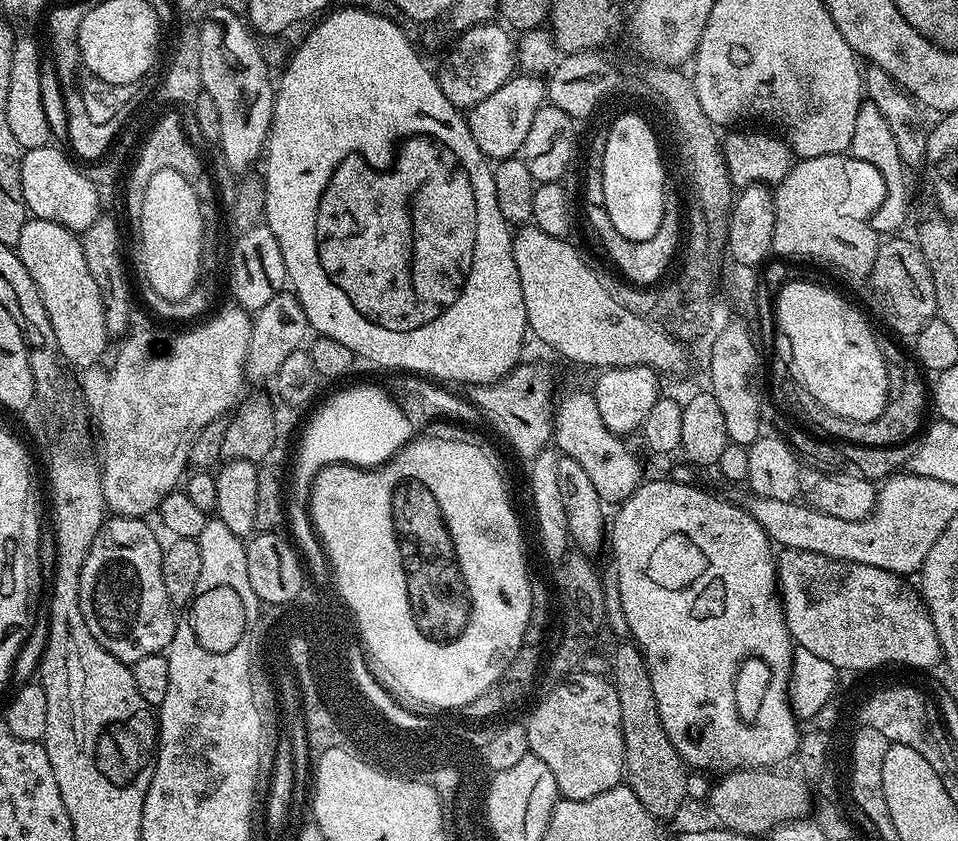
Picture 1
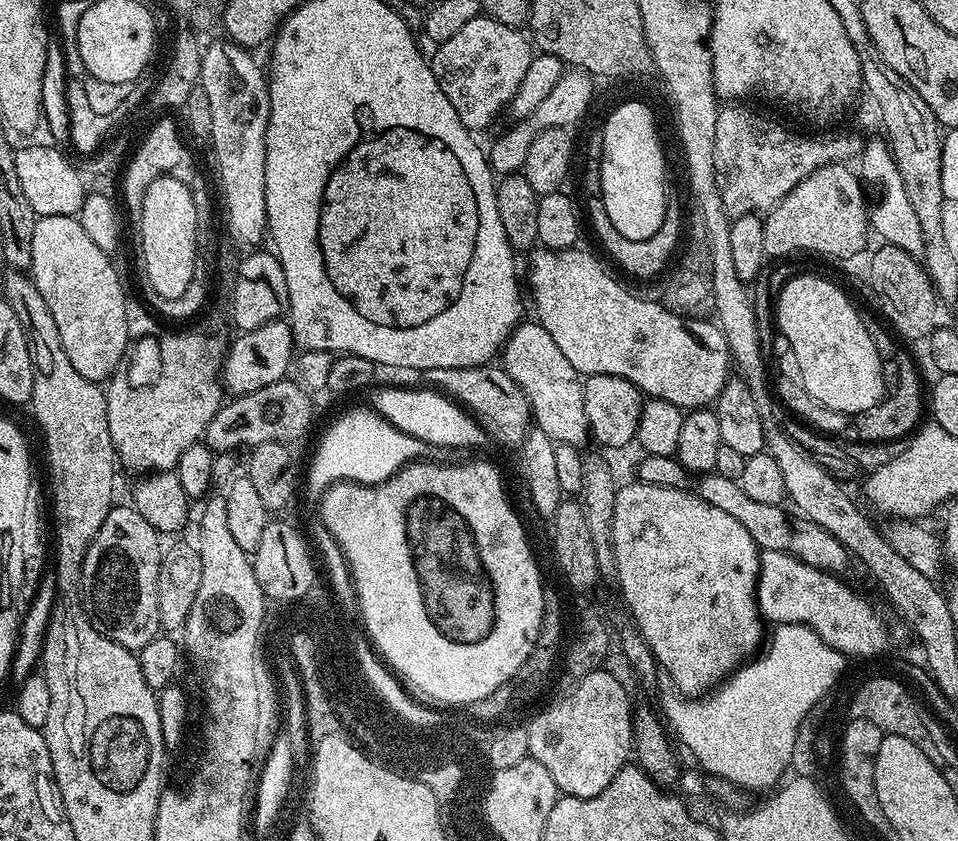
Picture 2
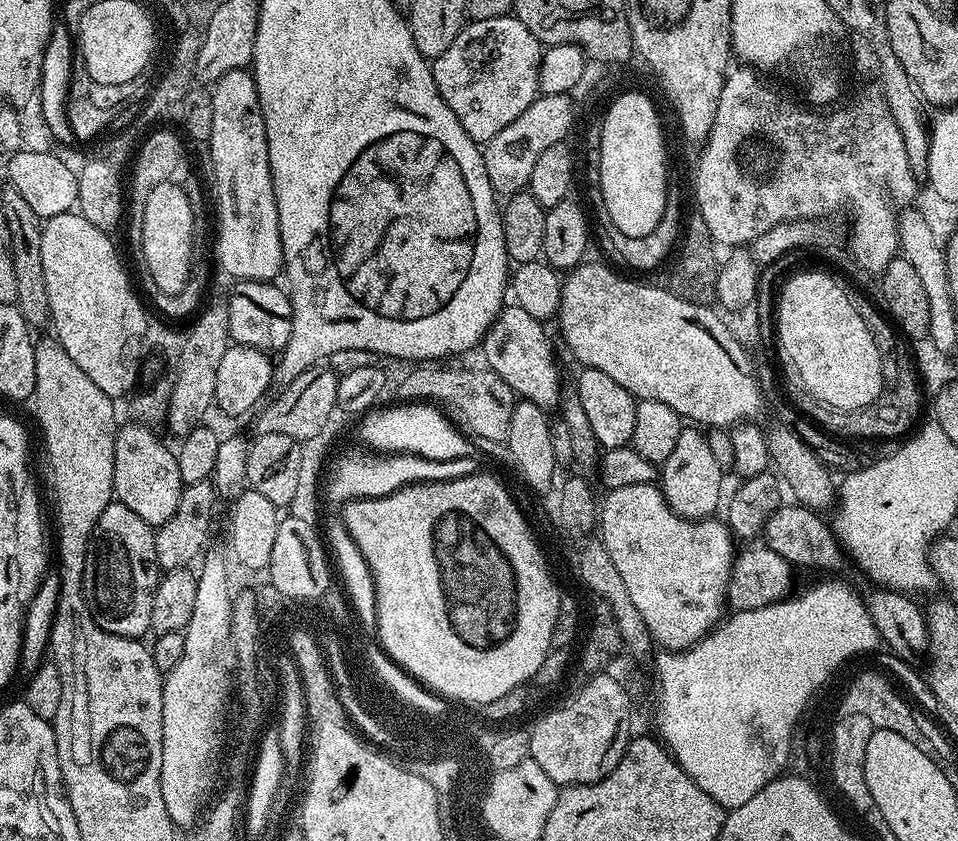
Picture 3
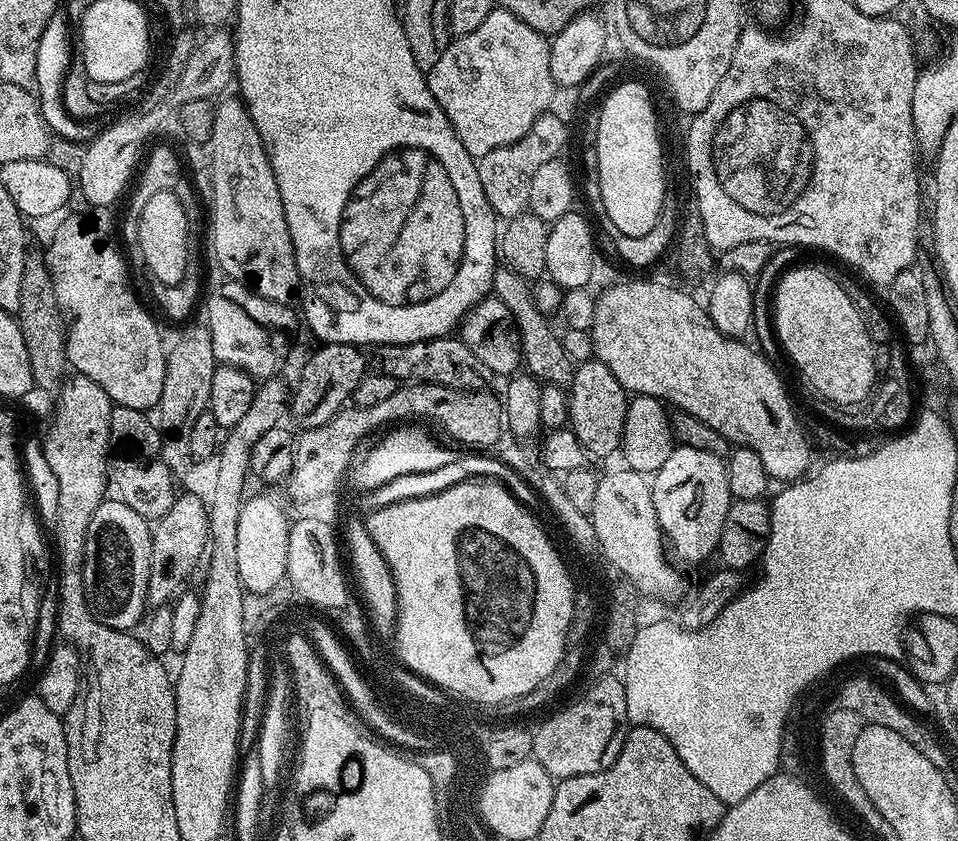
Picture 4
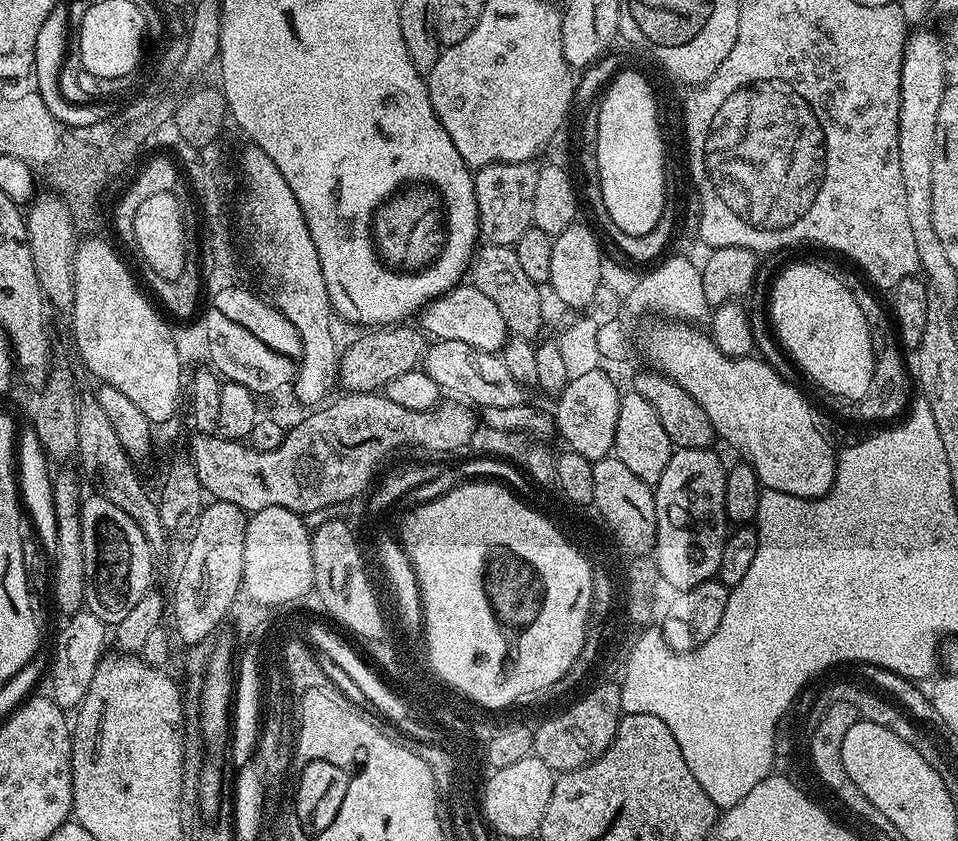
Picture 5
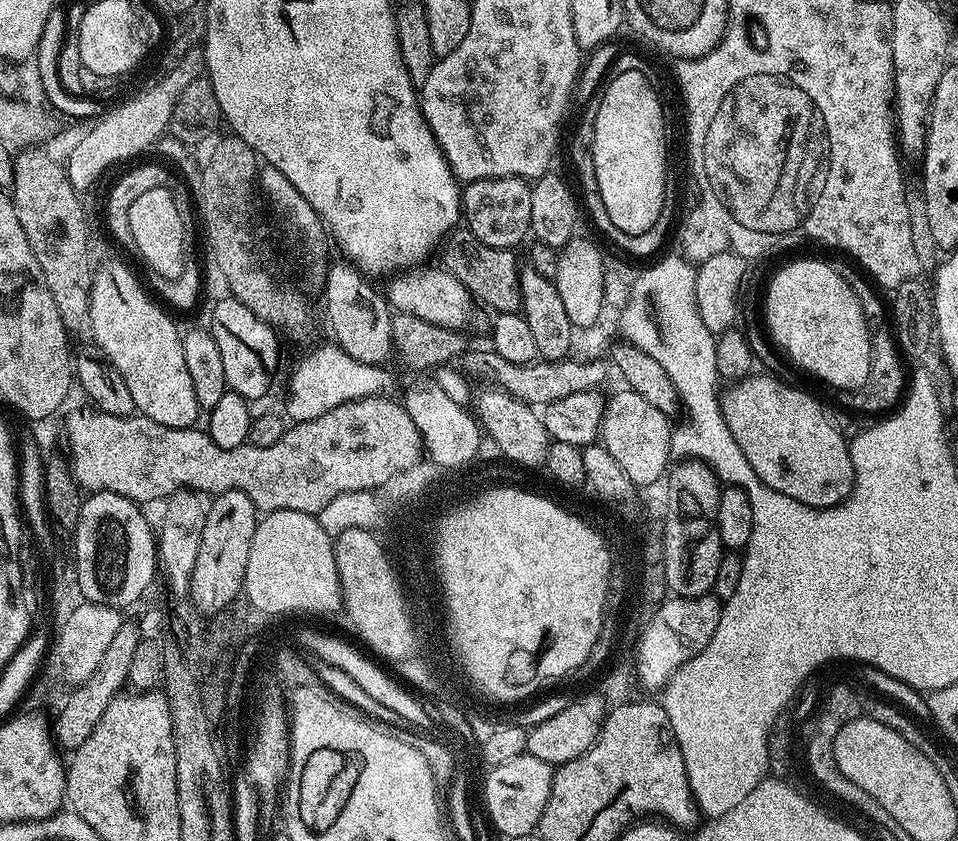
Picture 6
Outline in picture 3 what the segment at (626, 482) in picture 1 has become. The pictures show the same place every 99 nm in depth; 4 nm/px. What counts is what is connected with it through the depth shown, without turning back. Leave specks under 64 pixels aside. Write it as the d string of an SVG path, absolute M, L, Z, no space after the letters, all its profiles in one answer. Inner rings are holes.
M515 303L501 308L496 321L488 327L482 341L484 348L483 363L502 382L512 387L513 393L521 400L534 402L540 408L552 410L560 403L562 379L556 366L556 356L552 353L552 344L544 333L545 325L526 314Z

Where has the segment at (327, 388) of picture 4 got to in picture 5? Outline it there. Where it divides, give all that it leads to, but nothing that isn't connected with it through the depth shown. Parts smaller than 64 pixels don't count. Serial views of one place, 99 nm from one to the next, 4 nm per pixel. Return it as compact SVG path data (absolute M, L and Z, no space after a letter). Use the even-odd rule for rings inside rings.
M408 324L383 325L348 345L341 351L337 363L337 379L347 392L375 392L383 389L391 378L413 371L427 351L427 337Z

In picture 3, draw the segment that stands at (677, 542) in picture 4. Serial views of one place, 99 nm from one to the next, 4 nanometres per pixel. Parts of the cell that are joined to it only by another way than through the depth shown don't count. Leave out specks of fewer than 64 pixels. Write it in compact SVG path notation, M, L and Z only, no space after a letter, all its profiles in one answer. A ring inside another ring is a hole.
M681 427L678 443L666 458L658 476L658 484L664 500L679 516L687 520L706 520L713 515L716 503L720 500L720 476L722 469L714 462L707 435L699 427Z

